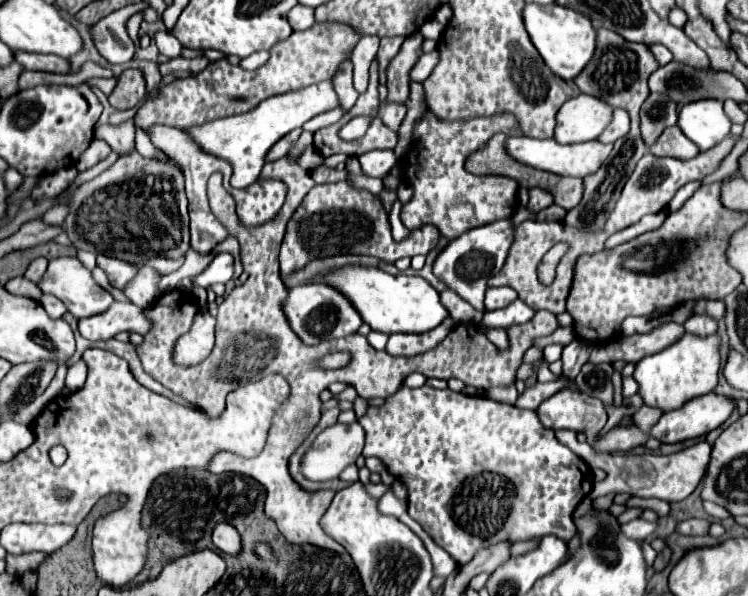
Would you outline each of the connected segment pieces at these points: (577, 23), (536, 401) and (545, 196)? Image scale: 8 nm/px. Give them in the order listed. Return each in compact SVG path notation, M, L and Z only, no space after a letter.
M526 4L522 16L524 16L524 24L530 34L532 44L540 52L544 64L556 76L560 76L564 80L574 80L592 60L594 50L596 50L596 30L586 16L582 16L570 8L558 6L558 4L550 4L550 6Z
M546 382L546 384L534 384L528 386L520 396L516 406L518 408L528 408L528 410L536 410L548 396L556 394L558 390L562 390L564 384L562 382Z
M532 188L530 190L530 202L528 202L530 210L540 212L540 210L552 206L552 204L554 204L554 196L548 190L542 190L542 188Z

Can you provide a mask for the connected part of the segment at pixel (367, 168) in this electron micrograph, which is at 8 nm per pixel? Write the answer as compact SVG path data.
M372 150L362 154L358 160L362 164L362 172L374 178L384 178L388 170L396 164L396 156L392 150Z

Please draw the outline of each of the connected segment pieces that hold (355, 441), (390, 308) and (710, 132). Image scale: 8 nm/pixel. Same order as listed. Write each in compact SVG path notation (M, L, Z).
M358 422L324 428L306 450L300 470L312 482L338 478L346 466L356 464L364 448L364 430Z
M346 266L342 270L332 270L328 276L318 278L318 282L326 282L340 288L344 296L348 296L352 304L356 304L356 310L360 312L360 316L364 316L364 322L372 330L380 330L386 334L424 334L450 316L446 306L440 302L440 294L430 282L420 276L392 276L378 268Z
M700 100L680 110L678 126L700 150L708 150L730 136L732 120L726 116L720 100Z

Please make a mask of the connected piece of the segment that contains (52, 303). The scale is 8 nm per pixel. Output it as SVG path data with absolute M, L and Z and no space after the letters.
M44 294L40 304L48 312L48 316L52 316L52 318L62 318L62 314L66 312L66 306L56 296L52 296L52 294Z

